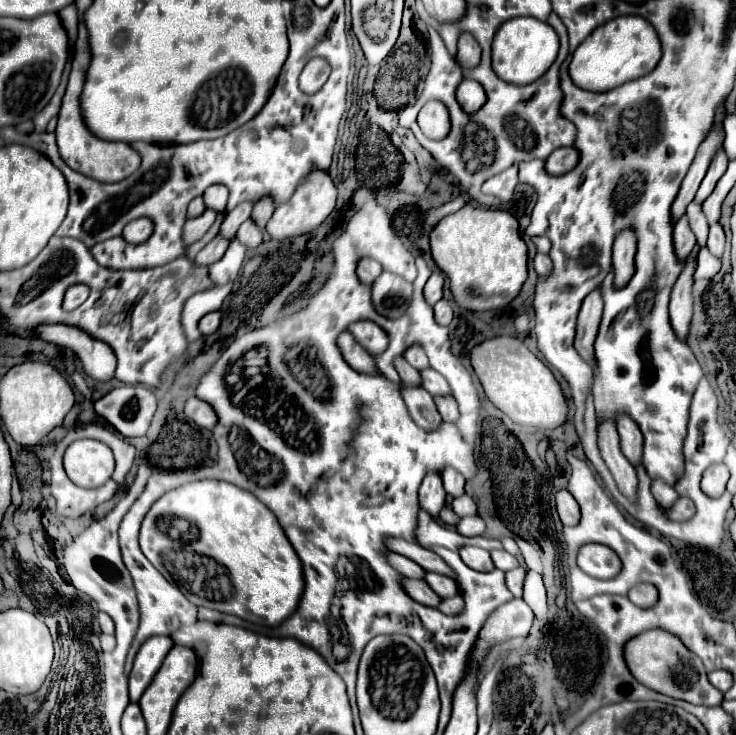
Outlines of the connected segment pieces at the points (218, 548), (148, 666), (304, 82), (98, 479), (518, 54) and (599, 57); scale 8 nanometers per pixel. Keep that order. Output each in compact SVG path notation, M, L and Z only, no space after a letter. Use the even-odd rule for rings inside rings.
M193 481L159 497L141 523L139 547L151 565L193 605L237 615L257 625L283 623L295 611L303 593L303 565L275 515L249 491L241 491L227 481Z
M151 637L139 647L139 651L135 655L133 671L129 675L129 699L133 703L139 701L139 697L143 695L143 691L155 677L157 669L161 667L161 663L171 647L173 647L171 637Z
M313 57L305 65L299 77L299 87L307 93L315 93L319 91L319 87L323 87L323 83L327 81L327 75L329 75L329 63L323 57Z
M83 439L75 441L65 451L65 471L73 483L79 487L99 487L115 469L113 453L105 443Z
M515 17L505 21L495 33L491 45L491 63L493 71L503 81L515 85L527 85L539 79L551 67L557 51L559 51L559 39L555 31L547 27L545 21L539 21L535 17Z
M621 15L599 25L573 51L569 63L569 77L579 89L609 91L631 79L651 73L659 63L659 59L661 59L661 41L651 23L635 15Z

